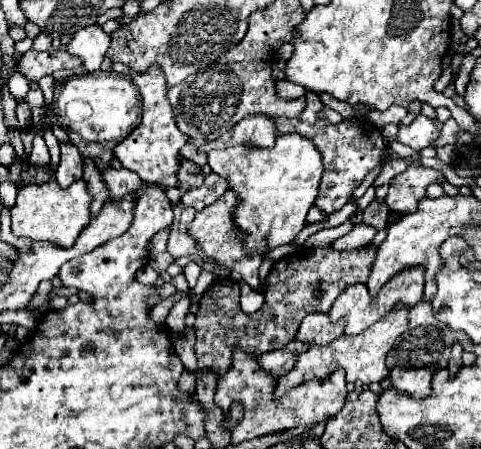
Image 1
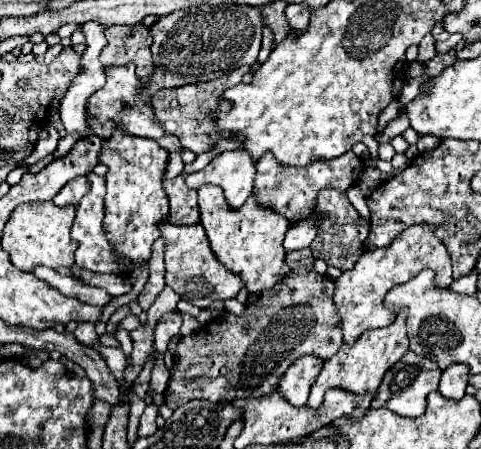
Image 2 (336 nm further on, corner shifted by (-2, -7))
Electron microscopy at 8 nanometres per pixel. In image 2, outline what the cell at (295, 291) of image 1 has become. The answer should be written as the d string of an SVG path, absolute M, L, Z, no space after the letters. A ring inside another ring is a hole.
M310 248L296 250L286 254L286 264L290 272L286 278L276 284L276 288L262 292L256 304L248 304L242 316L224 312L218 320L208 322L198 332L184 336L176 346L176 358L172 364L172 374L168 380L168 394L164 394L164 402L170 410L176 410L190 400L210 400L210 402L230 402L234 398L260 398L276 390L276 382L286 372L290 364L294 364L300 356L318 356L322 360L332 358L342 346L340 318L336 314L336 306L332 302L334 282L326 276L314 272L314 258Z

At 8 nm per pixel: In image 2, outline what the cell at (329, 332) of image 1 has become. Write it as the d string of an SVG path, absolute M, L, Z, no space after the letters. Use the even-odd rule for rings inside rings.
M302 356L284 372L280 378L280 394L292 404L292 406L304 406L310 394L312 384L316 382L316 376L322 370L322 360L316 356Z

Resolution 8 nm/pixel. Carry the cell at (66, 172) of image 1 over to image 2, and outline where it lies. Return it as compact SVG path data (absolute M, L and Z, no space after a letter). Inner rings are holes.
M80 176L80 178L74 178L70 180L54 198L54 204L56 206L74 206L82 200L82 196L90 190L90 180L86 176Z

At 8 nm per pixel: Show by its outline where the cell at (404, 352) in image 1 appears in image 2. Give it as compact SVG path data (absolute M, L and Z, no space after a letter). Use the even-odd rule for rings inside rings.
M406 352L402 356L400 362L396 362L386 374L384 380L378 388L378 394L372 400L372 408L388 408L398 416L406 416L406 418L418 418L424 414L426 410L426 396L428 392L436 390L440 381L442 370L428 358L416 356L414 352Z

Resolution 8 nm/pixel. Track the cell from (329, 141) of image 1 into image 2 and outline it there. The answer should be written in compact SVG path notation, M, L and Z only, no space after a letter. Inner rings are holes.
M350 150L338 158L332 158L328 162L314 162L306 168L284 168L280 166L272 154L262 156L256 164L256 178L254 178L254 196L258 198L258 204L262 208L272 208L274 212L280 212L290 222L300 222L308 218L314 200L320 190L324 188L336 188L346 190L348 186L356 184L358 176L362 174L362 160Z

